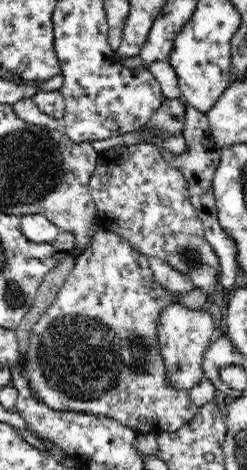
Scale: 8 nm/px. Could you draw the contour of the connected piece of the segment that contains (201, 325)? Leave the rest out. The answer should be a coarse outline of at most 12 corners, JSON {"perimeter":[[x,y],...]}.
{"perimeter":[[178,301],[157,317],[170,386],[204,381],[202,359],[218,317]]}

